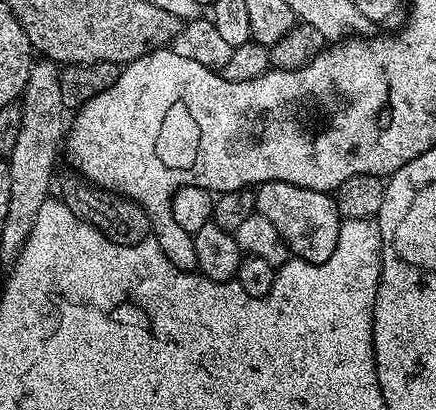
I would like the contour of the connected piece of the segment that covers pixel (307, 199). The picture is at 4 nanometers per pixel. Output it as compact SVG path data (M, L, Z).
M266 181L254 190L255 212L260 213L273 227L281 239L285 239L288 250L298 260L308 261L314 265L324 265L337 251L339 242L339 226L341 218L334 196L319 187Z

